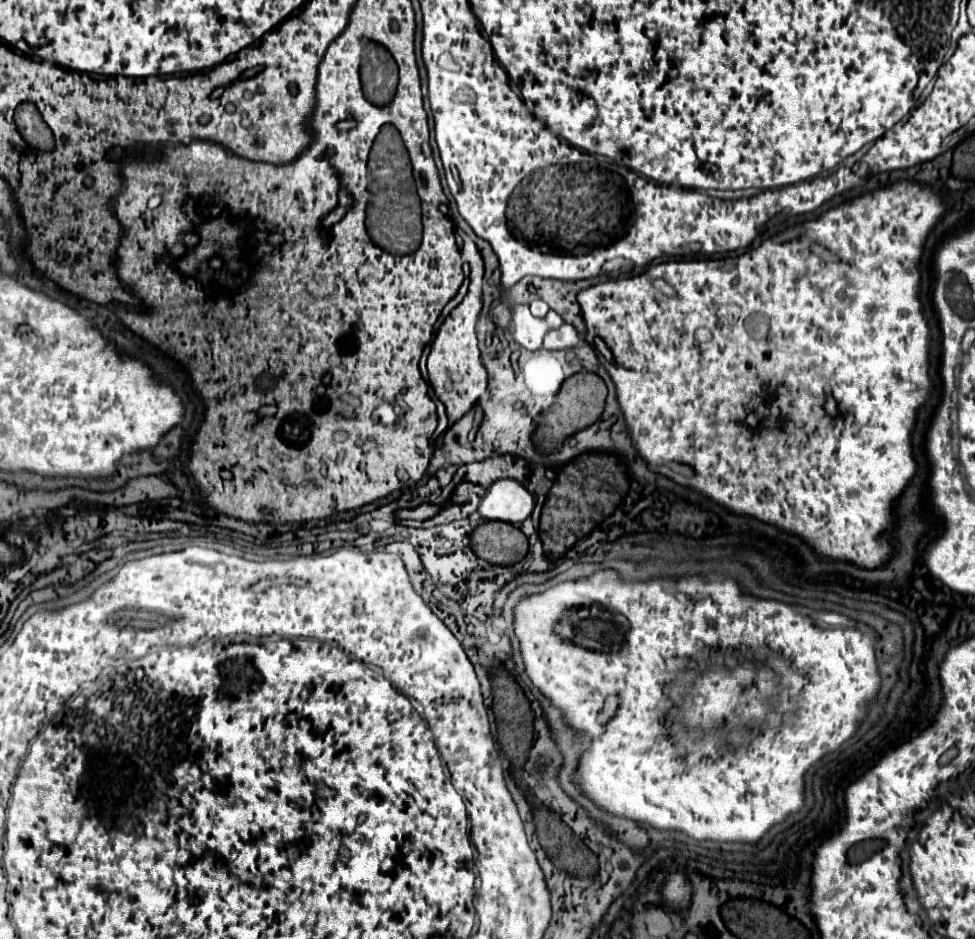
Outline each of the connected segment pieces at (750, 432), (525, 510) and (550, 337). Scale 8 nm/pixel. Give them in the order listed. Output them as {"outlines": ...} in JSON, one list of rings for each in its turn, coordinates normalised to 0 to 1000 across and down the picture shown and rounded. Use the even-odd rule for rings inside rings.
{"outlines":[[[[922,193],[897,206],[879,210],[863,220],[850,223],[840,233],[828,235],[826,250],[822,255],[813,255],[807,259],[785,257],[774,267],[762,269],[756,276],[746,276],[746,278],[723,276],[723,278],[707,278],[707,280],[705,278],[682,280],[666,286],[655,295],[647,295],[639,299],[621,299],[596,310],[592,314],[592,321],[596,325],[602,344],[600,361],[606,365],[610,357],[618,359],[627,370],[633,387],[637,389],[637,391],[629,391],[627,387],[621,387],[625,399],[631,406],[633,427],[643,446],[643,457],[649,465],[649,474],[653,476],[655,485],[666,493],[670,502],[688,508],[696,517],[705,517],[729,529],[748,544],[758,548],[772,548],[781,555],[793,557],[809,568],[824,572],[844,593],[865,595],[879,602],[883,600],[883,604],[891,604],[891,606],[908,600],[914,591],[914,580],[910,574],[910,568],[916,559],[914,538],[941,499],[934,482],[934,459],[938,453],[938,442],[941,436],[951,427],[955,416],[955,406],[951,399],[953,348],[947,338],[945,321],[943,321],[941,282],[947,269],[949,255],[953,246],[961,240],[961,235],[967,231],[967,227],[969,227],[969,218],[965,210],[959,208],[953,199],[947,199],[943,195]],[[832,259],[842,261],[852,272],[852,276],[844,276],[842,272],[834,269],[830,265]],[[672,297],[680,297],[684,304],[688,304],[692,314],[682,314],[674,306],[670,306]],[[717,348],[729,353],[727,363],[717,365],[713,361],[713,353]],[[688,491],[709,495],[713,499],[713,508],[696,510],[696,506],[688,497]]],[[[510,510],[497,525],[491,546],[499,555],[536,557],[549,540],[547,527],[528,510]]],[[[579,344],[575,350],[569,350],[559,357],[557,370],[563,374],[573,374],[573,372],[588,372],[596,365],[598,365],[598,357],[594,353],[590,353],[590,348],[586,345]]]]}

